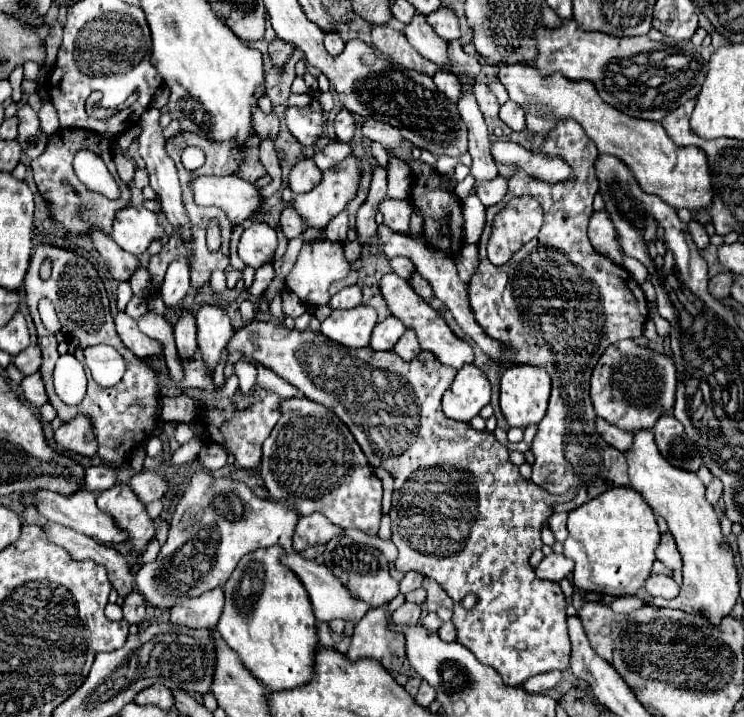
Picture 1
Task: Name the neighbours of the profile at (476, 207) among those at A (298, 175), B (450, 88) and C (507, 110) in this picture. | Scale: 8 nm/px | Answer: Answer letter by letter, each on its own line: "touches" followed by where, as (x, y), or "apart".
A: apart
B: apart
C: apart

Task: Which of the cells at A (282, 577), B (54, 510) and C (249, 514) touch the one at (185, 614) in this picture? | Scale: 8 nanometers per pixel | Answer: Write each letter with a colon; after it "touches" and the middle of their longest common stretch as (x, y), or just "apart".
A: touches (222, 608)
B: apart
C: touches (194, 597)

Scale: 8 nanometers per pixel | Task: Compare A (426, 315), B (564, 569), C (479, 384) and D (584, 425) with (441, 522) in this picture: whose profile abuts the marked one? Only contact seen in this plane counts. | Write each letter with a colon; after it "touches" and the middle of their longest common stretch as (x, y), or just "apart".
A: touches (439, 360)
B: touches (542, 578)
C: touches (443, 409)
D: touches (542, 487)

